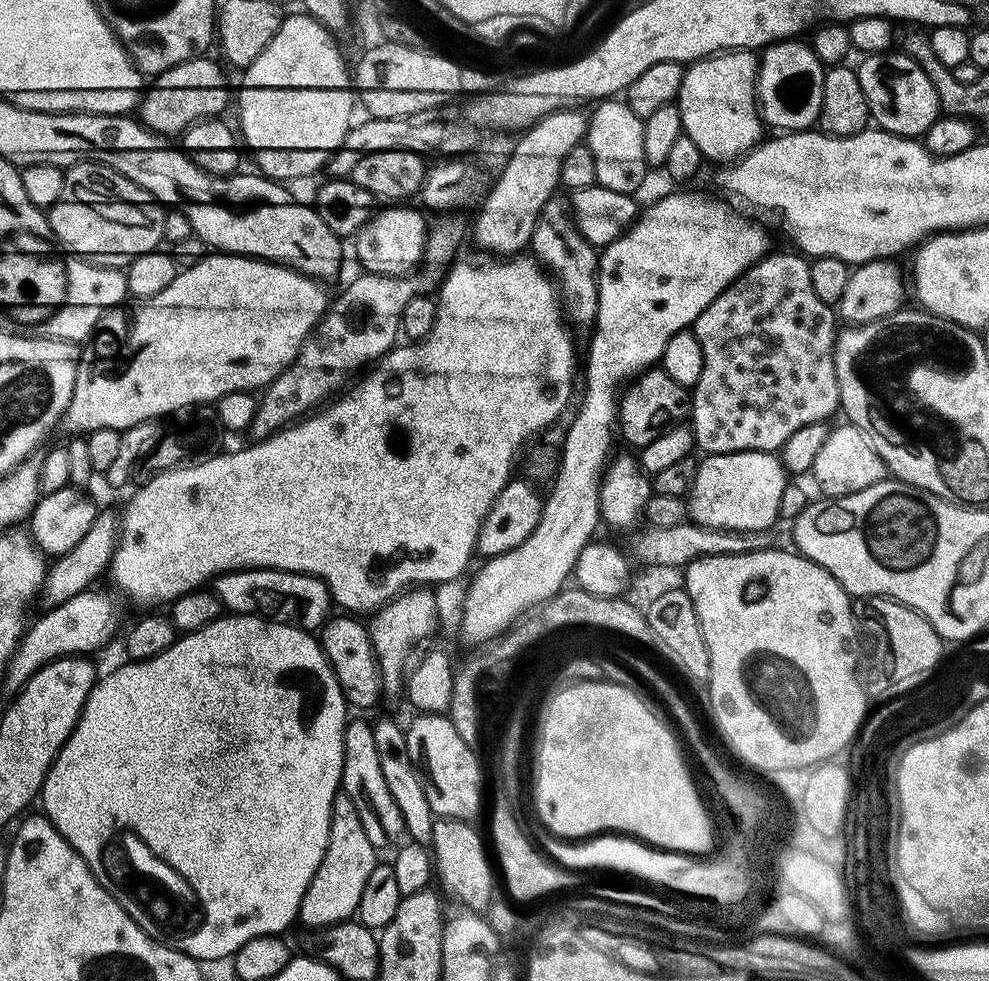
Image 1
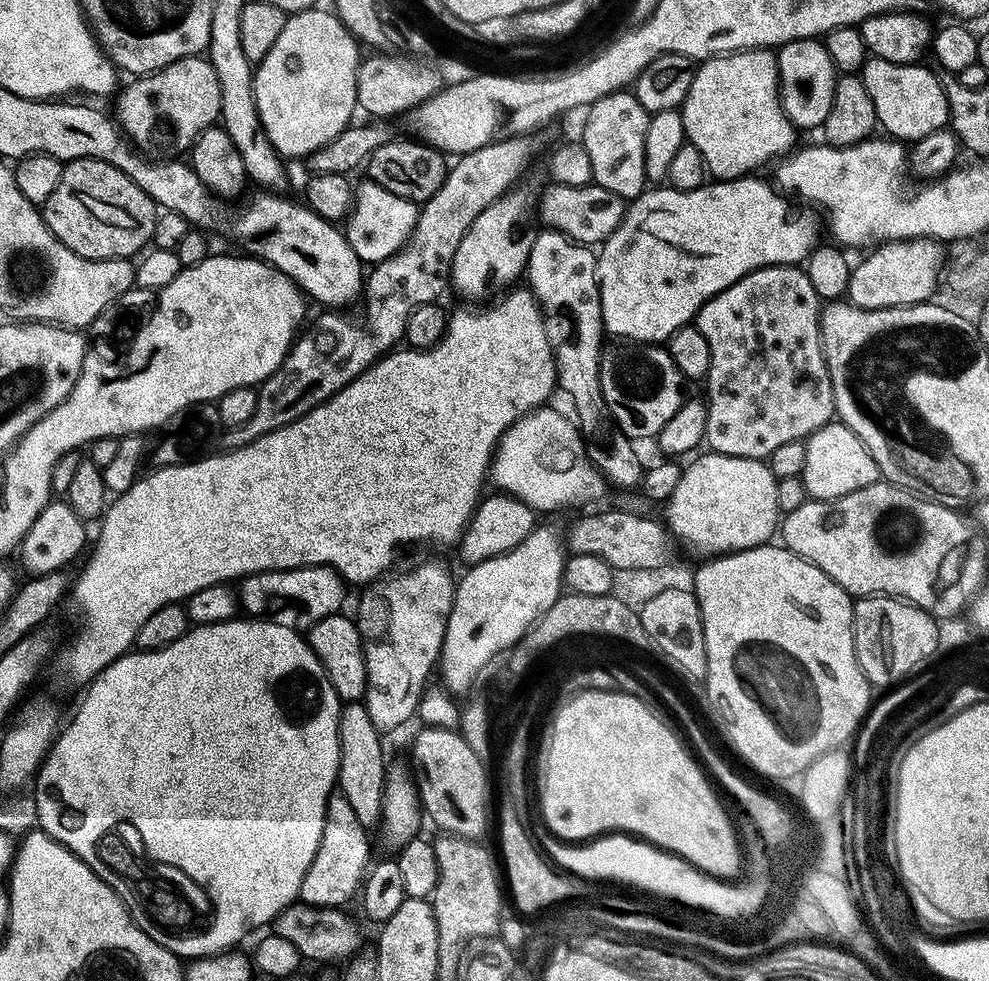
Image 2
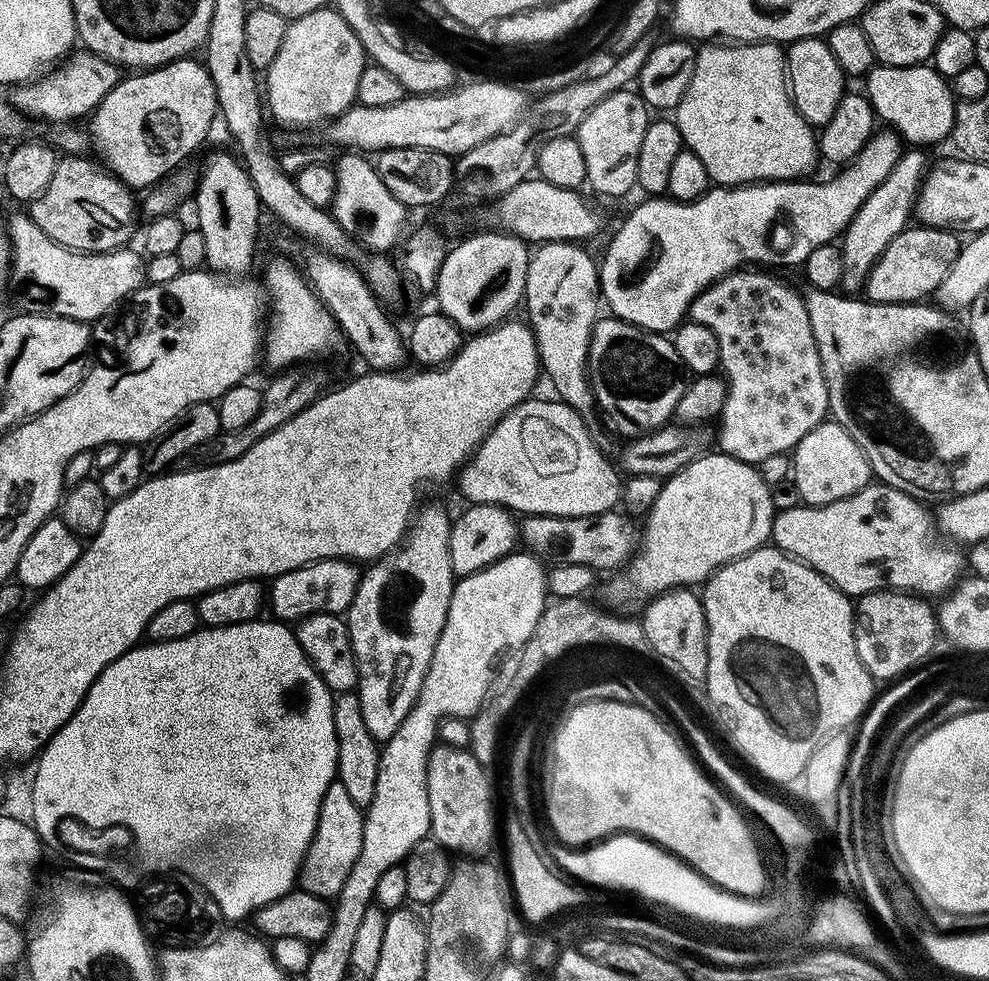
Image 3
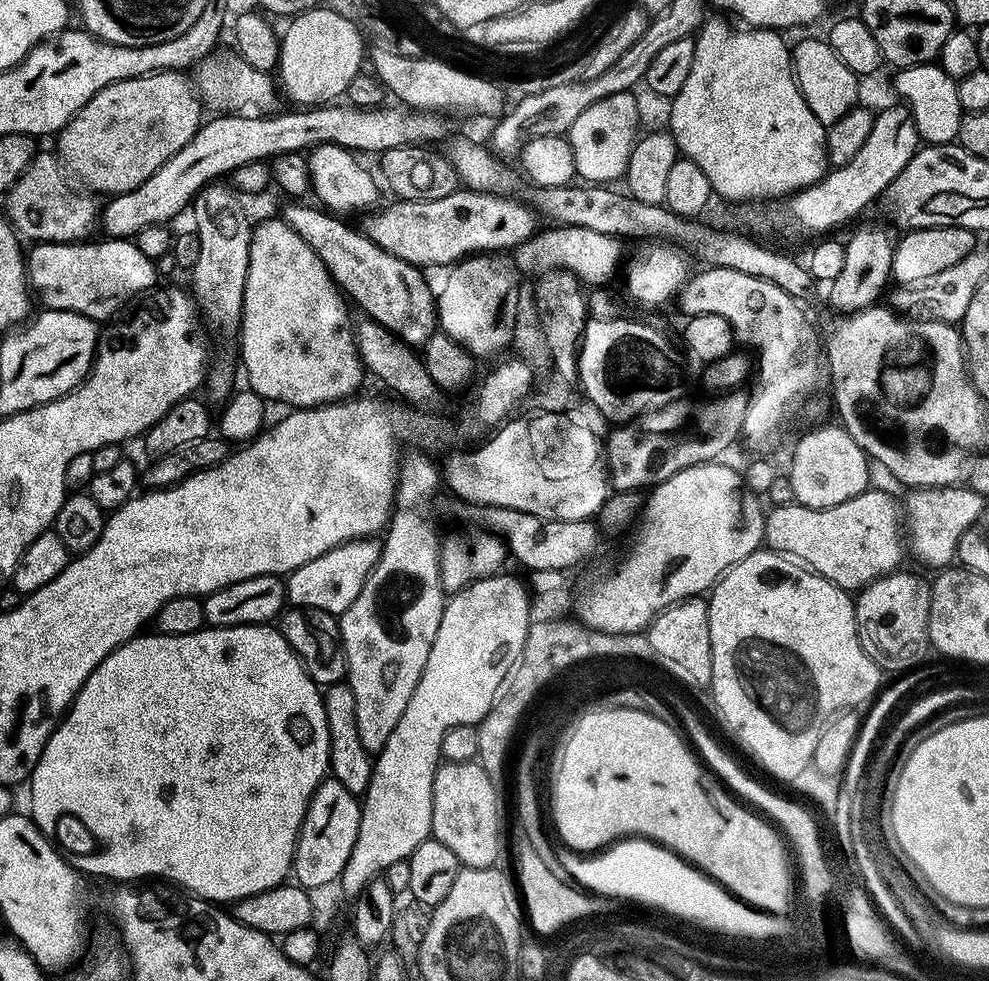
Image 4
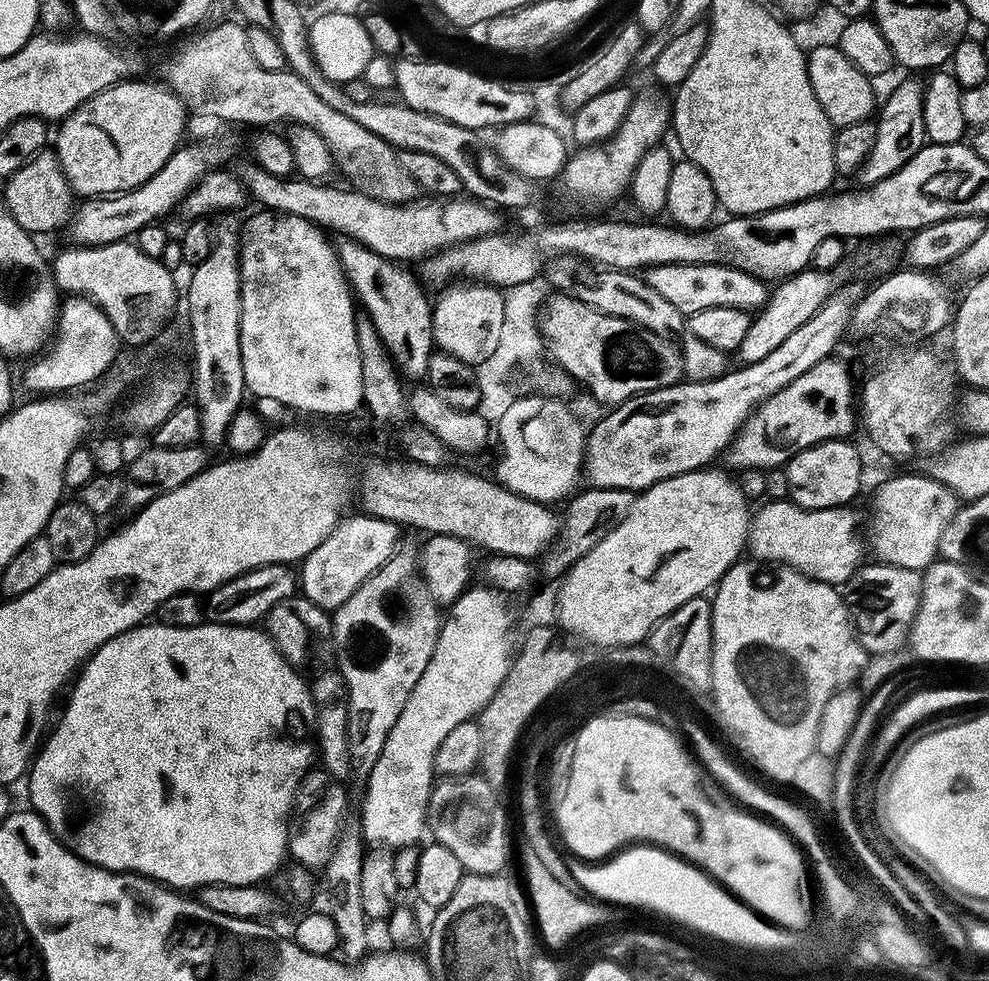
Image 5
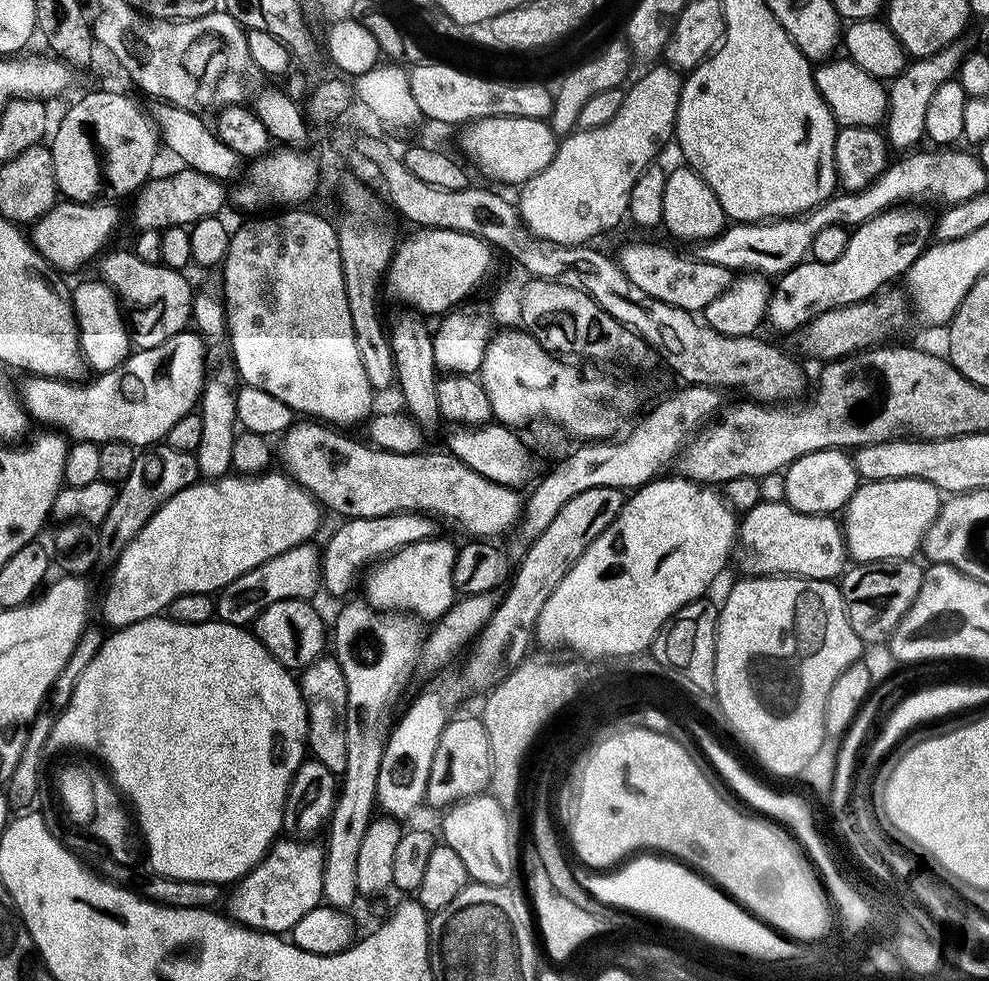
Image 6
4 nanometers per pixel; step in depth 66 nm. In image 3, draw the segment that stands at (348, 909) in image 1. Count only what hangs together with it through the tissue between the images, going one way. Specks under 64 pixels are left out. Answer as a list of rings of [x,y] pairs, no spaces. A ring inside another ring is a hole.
[[[334,782],[326,794],[322,794],[316,829],[300,864],[299,887],[315,896],[335,898],[342,890],[354,862],[358,862],[363,833],[364,812],[350,799],[346,786]]]

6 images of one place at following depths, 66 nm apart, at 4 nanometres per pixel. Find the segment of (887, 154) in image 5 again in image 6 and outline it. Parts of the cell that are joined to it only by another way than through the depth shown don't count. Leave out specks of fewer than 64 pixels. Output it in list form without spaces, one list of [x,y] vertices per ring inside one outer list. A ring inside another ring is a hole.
[[[957,42],[955,44],[951,44],[950,46],[946,46],[942,50],[938,50],[938,54],[930,54],[929,56],[922,56],[922,57],[913,59],[911,61],[911,63],[909,63],[907,65],[907,67],[905,67],[904,71],[898,73],[897,76],[895,76],[891,80],[890,87],[887,89],[887,93],[888,93],[888,115],[886,117],[886,125],[888,124],[888,128],[886,127],[886,139],[889,143],[889,145],[891,145],[891,147],[893,149],[908,148],[908,147],[909,147],[908,149],[911,149],[913,146],[916,146],[916,145],[911,146],[911,144],[918,143],[920,140],[920,136],[921,136],[921,140],[922,140],[922,137],[925,135],[924,119],[926,118],[926,110],[930,106],[930,98],[934,98],[934,94],[938,90],[938,86],[942,86],[943,84],[945,84],[947,82],[947,80],[953,79],[953,77],[955,77],[957,75],[957,73],[959,73],[960,64],[961,64],[961,62],[963,62],[965,55],[966,55],[966,48],[963,48],[962,45],[963,45],[963,43]]]

